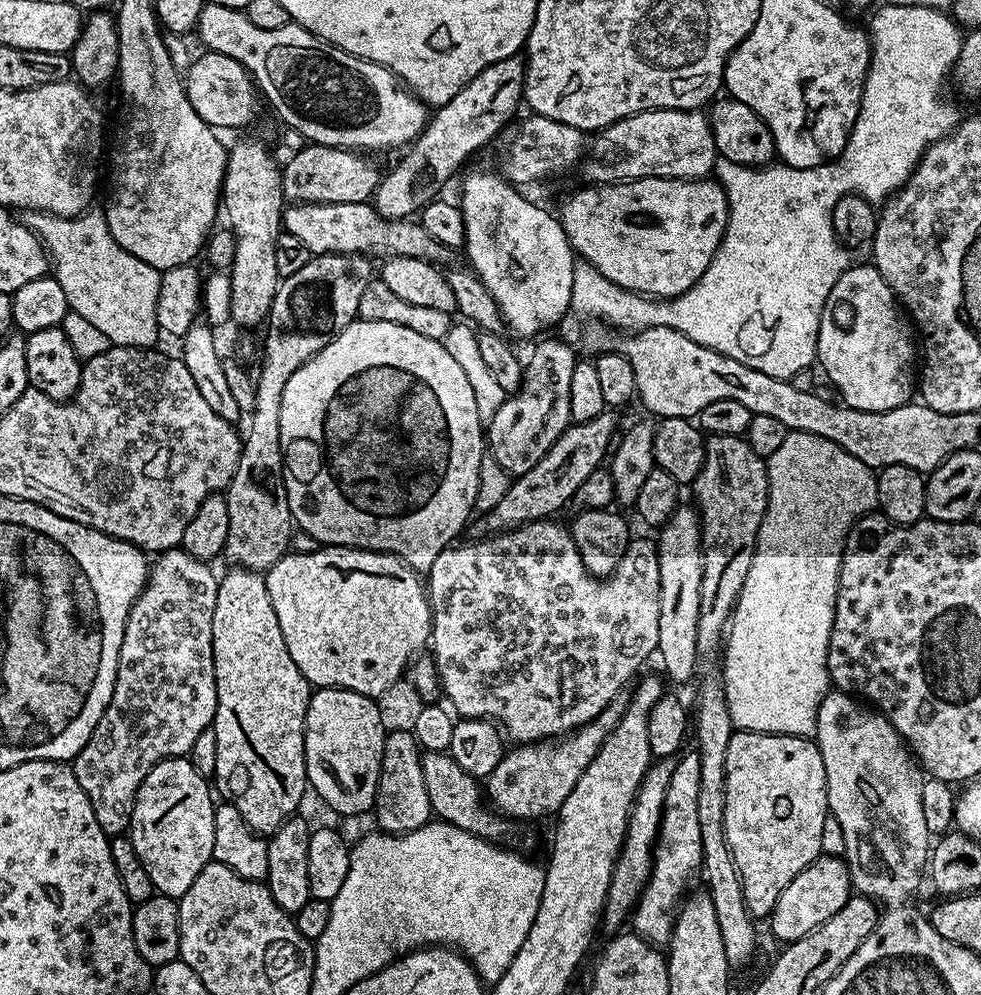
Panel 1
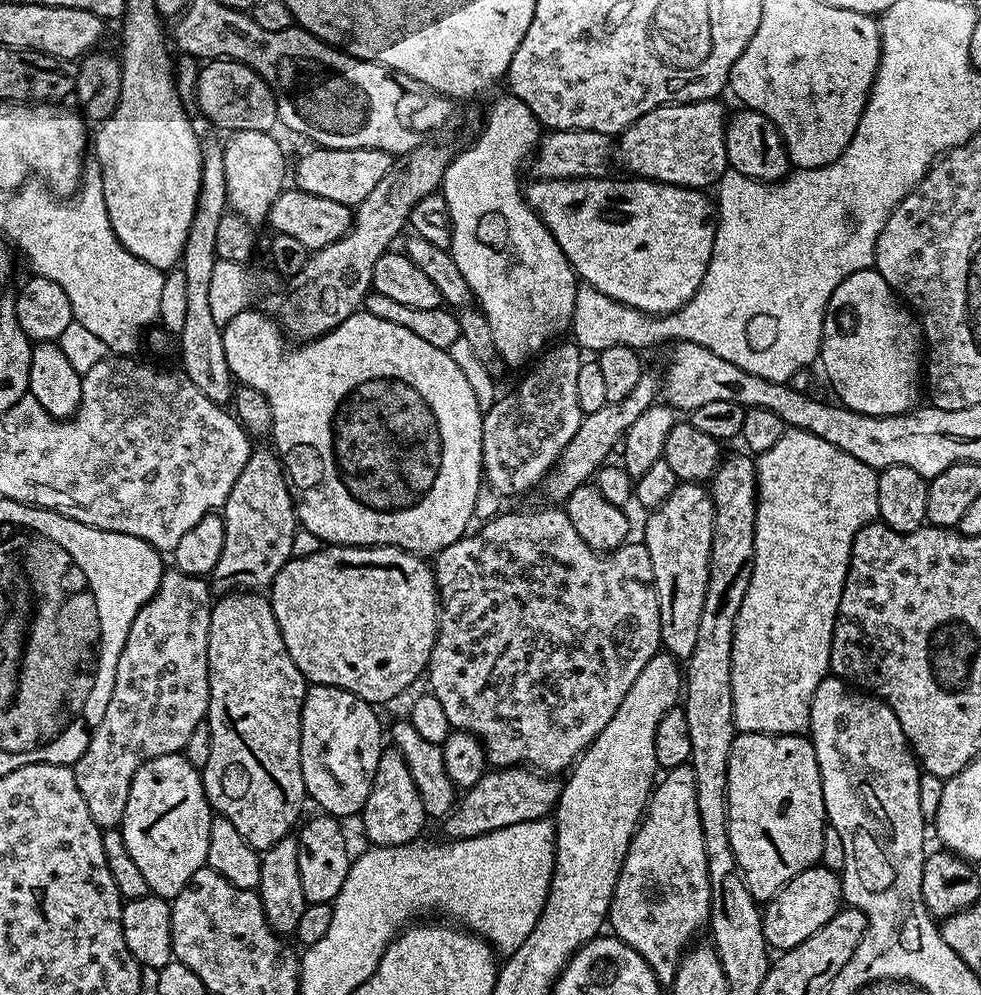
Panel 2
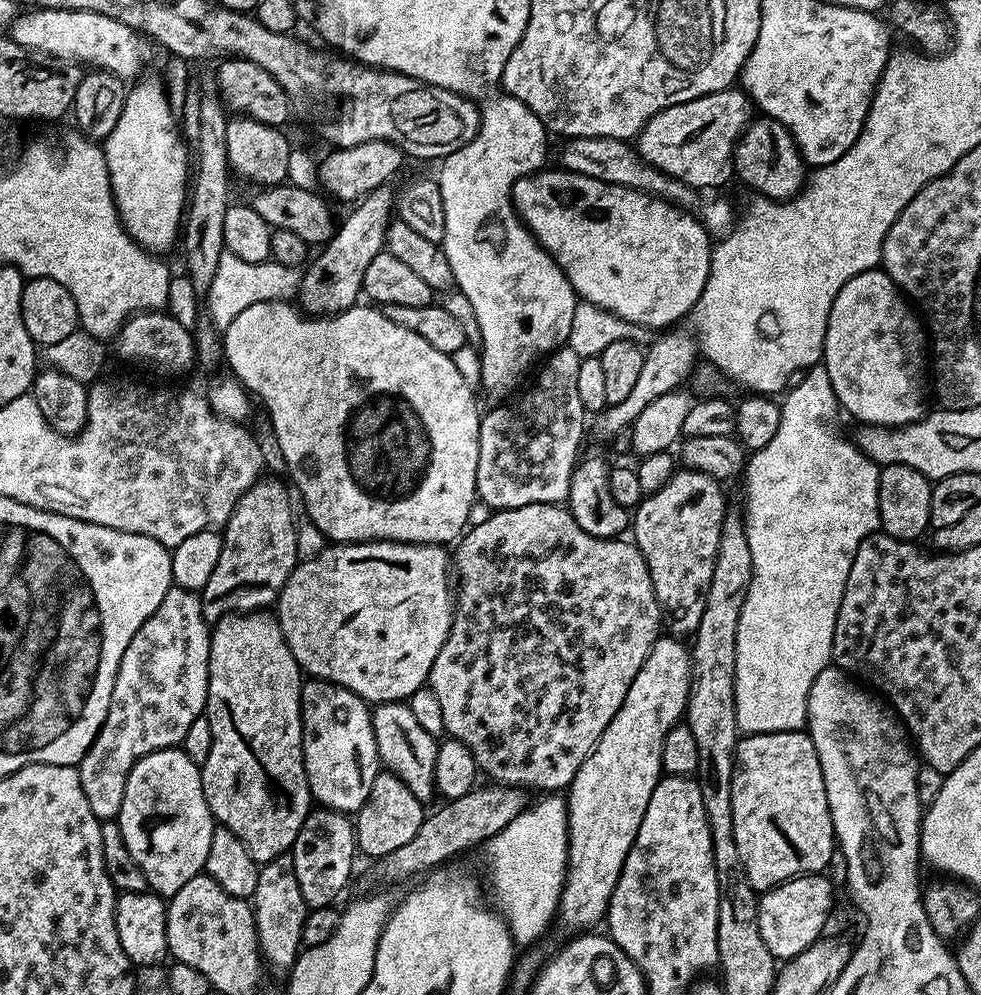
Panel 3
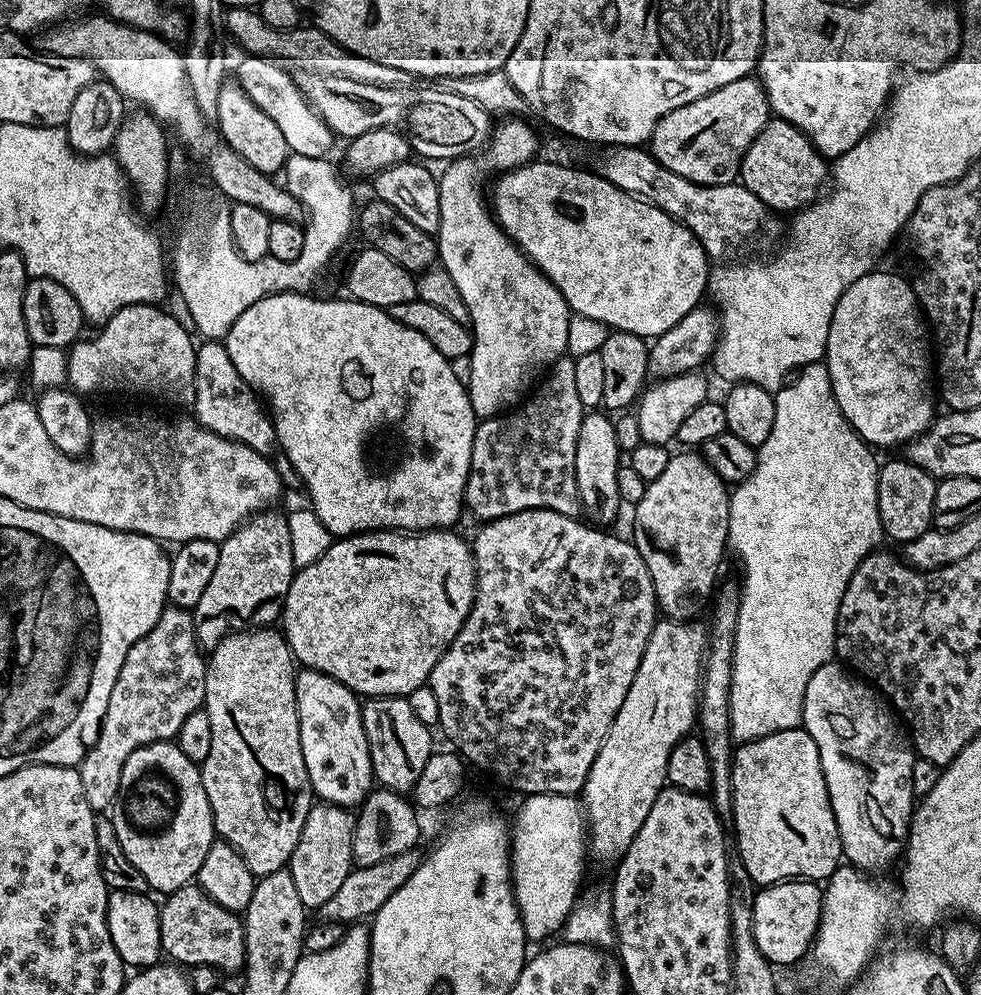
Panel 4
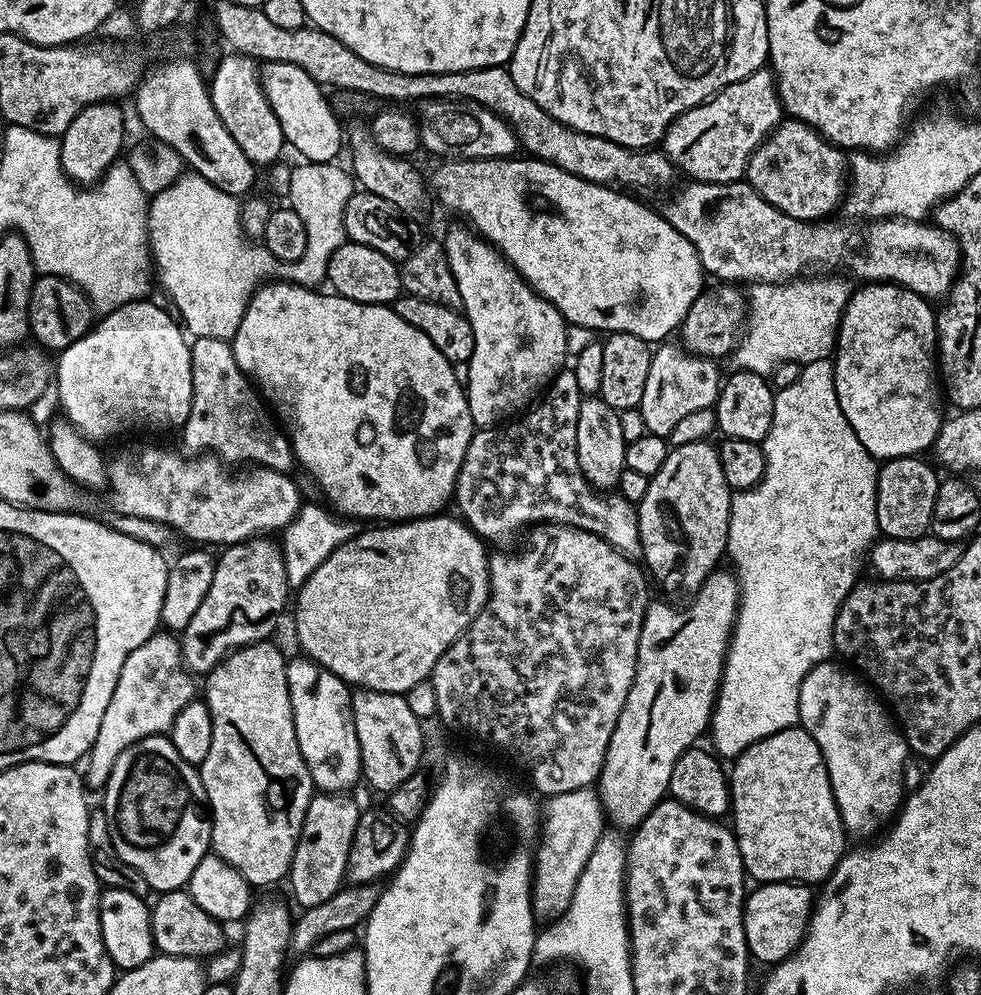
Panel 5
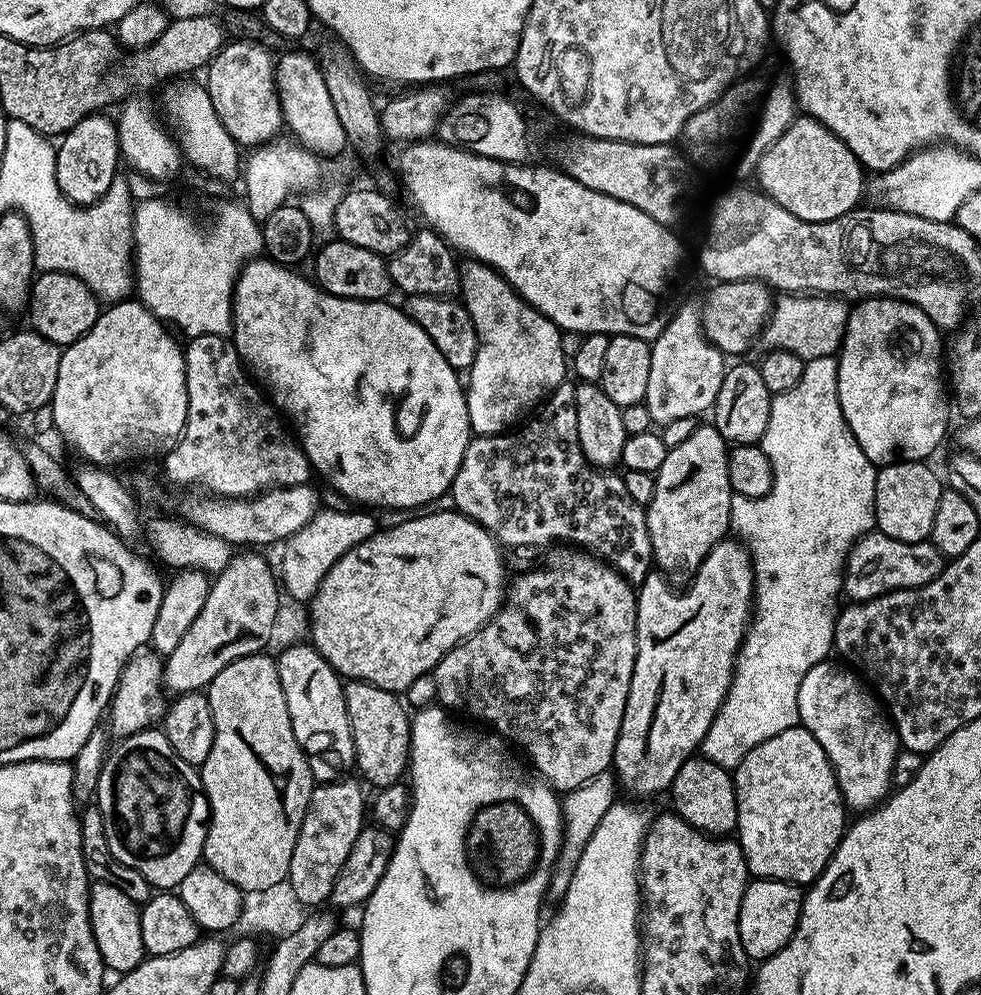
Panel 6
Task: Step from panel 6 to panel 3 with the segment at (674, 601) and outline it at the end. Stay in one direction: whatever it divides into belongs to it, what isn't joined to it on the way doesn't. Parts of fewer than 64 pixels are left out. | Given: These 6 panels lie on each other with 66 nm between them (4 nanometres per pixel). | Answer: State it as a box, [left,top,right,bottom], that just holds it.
[558,634,692,930]

